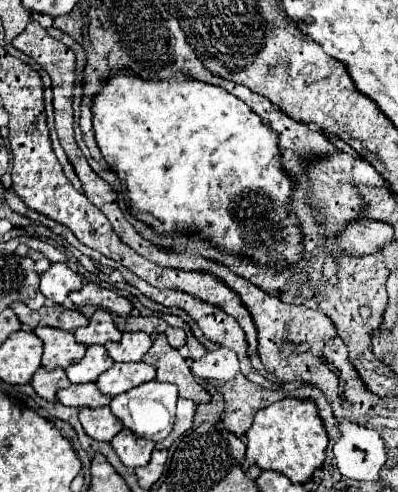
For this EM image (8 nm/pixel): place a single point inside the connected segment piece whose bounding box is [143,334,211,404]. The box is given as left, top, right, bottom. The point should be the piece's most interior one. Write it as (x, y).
(171, 367)

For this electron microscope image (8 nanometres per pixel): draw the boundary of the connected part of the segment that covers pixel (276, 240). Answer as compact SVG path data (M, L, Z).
M121 70L103 82L99 94L95 94L91 112L97 146L109 168L121 180L131 212L135 216L149 214L155 218L157 222L147 224L157 232L195 230L221 250L249 256L265 266L287 268L301 258L299 222L289 218L287 210L291 180L279 164L275 130L265 126L245 102L221 86L187 78L185 72L173 74L169 82L155 82L143 80L131 74L131 70Z

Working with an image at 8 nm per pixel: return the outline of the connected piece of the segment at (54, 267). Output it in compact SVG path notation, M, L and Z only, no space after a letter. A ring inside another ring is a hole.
M51 264L47 272L41 274L41 294L49 298L55 304L63 304L67 294L73 290L79 290L81 286L81 276L73 272L67 264Z

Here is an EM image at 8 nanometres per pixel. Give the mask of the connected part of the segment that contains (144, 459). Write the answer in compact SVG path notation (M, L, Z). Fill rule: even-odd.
M123 428L111 440L111 446L113 446L119 460L125 466L137 468L137 466L147 466L149 464L149 456L151 456L151 450L155 448L155 442L151 442L147 438L141 438L141 436L135 436L131 430Z

